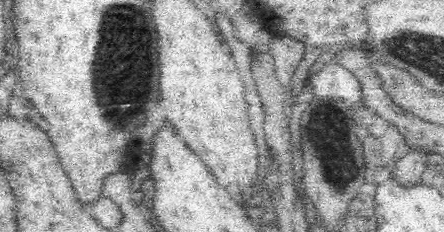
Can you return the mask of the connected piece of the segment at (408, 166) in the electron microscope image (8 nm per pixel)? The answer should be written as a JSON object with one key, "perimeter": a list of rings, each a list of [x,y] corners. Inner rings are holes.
{"perimeter":[[[411,150],[405,157],[397,159],[392,164],[391,180],[401,189],[409,189],[420,184],[425,169],[425,153]]]}

